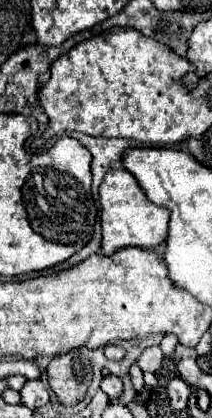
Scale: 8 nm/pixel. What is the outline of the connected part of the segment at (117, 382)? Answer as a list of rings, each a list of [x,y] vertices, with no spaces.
[[[106,375],[104,379],[102,379],[102,383],[100,383],[100,389],[108,395],[108,399],[118,399],[118,397],[122,397],[122,393],[124,393],[124,389],[122,389],[122,379],[118,379],[116,375]]]

